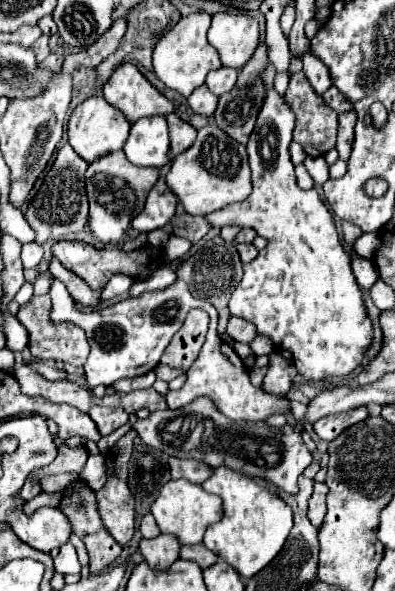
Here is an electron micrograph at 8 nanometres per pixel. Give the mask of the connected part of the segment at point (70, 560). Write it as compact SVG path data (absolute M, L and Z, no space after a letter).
M64 543L60 547L60 553L58 557L54 559L54 567L58 573L66 575L66 573L74 573L78 575L80 573L80 563L78 563L78 557L76 557L76 549L72 543Z

